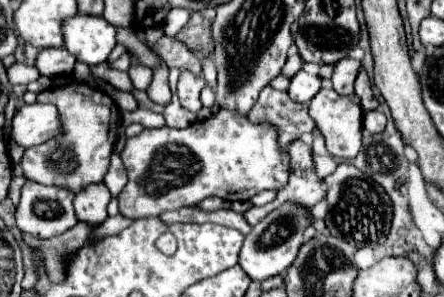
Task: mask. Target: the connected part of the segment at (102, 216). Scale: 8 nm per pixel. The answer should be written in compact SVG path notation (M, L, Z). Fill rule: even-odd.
M104 182L86 186L80 194L76 194L76 200L74 200L78 220L84 220L88 224L102 224L108 218L106 206L110 198L112 194Z

